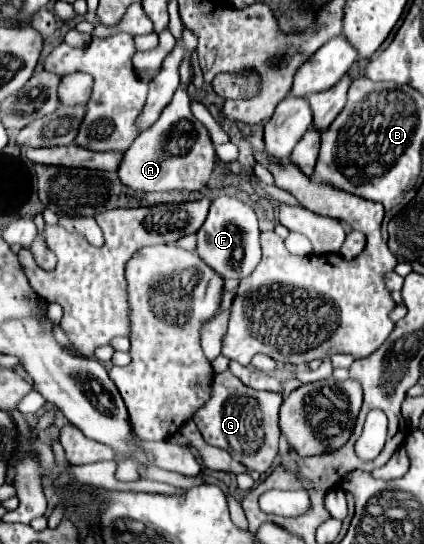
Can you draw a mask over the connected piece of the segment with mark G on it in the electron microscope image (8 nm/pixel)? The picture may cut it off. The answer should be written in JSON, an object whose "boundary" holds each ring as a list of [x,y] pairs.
{"boundary":[[[232,372],[214,376],[214,390],[210,402],[194,414],[194,422],[210,446],[226,450],[234,460],[250,470],[266,472],[278,454],[278,410],[282,396],[276,392],[258,392],[248,386],[240,386],[240,380]]]}

